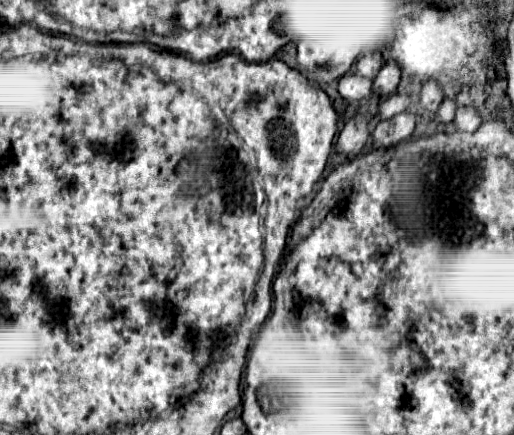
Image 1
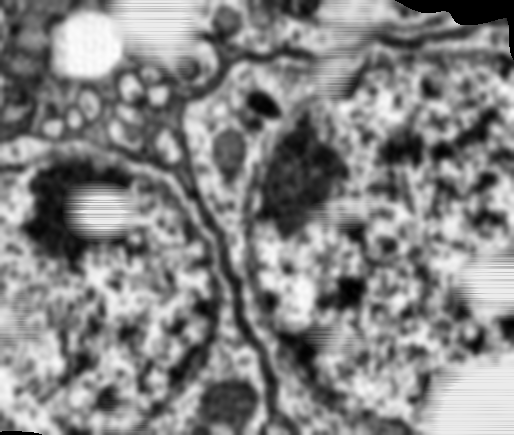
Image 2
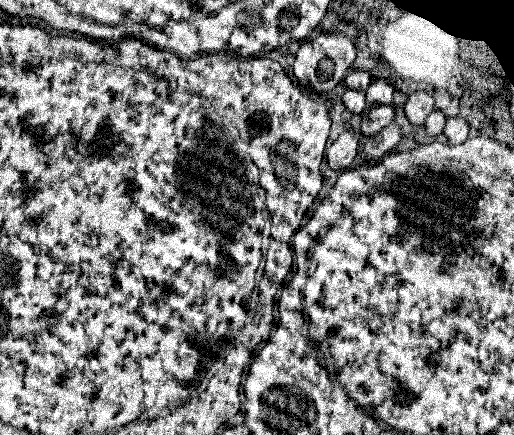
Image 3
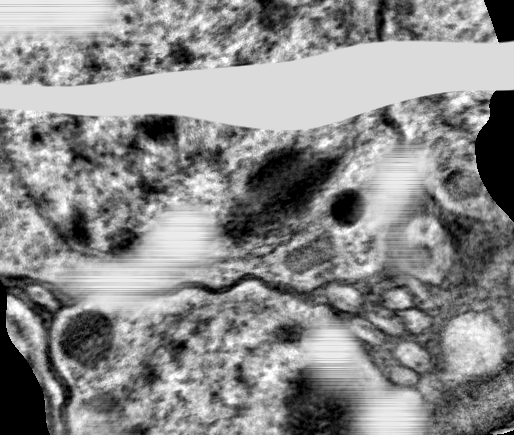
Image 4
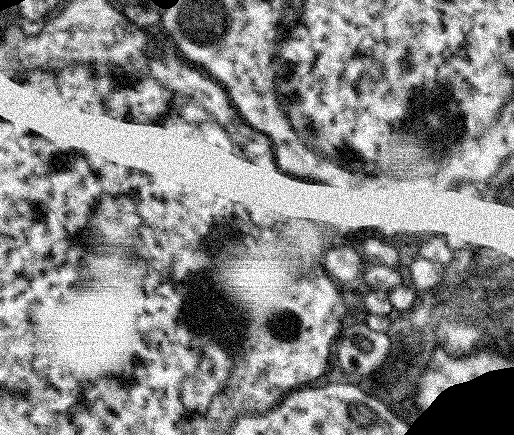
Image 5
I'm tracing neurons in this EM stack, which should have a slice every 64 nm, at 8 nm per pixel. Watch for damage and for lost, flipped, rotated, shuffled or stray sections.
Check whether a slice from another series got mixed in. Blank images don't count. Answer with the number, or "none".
none

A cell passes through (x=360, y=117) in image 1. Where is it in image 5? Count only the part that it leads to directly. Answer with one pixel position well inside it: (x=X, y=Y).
(x=345, y=262)

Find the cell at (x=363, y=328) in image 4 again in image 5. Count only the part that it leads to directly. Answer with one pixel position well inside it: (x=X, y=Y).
(x=377, y=252)

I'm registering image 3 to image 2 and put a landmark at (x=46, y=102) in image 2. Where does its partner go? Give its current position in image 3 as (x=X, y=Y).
(x=467, y=102)

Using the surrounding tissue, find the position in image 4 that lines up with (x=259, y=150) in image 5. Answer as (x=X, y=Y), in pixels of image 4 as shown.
(x=219, y=275)

